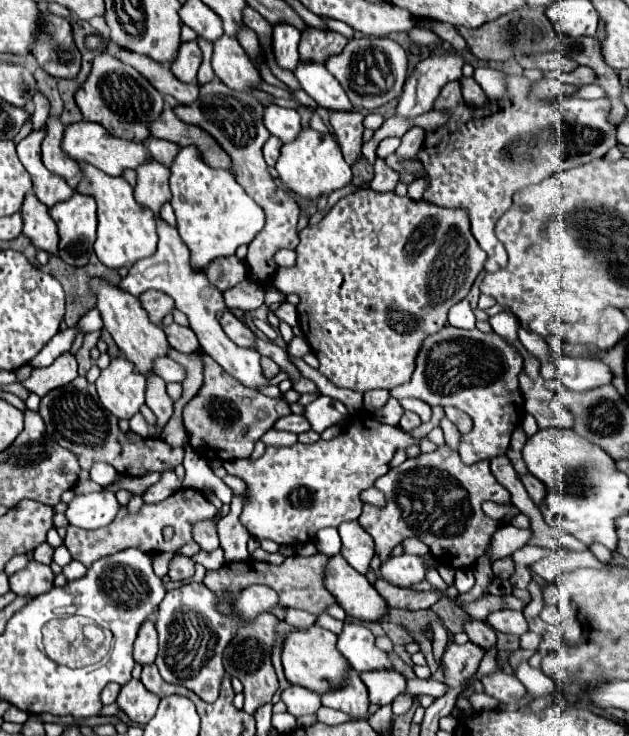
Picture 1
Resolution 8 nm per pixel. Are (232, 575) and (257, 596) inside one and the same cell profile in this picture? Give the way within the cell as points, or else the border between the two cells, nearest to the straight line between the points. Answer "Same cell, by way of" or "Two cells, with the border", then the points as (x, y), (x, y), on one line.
Two cells, with the border (234, 602), (239, 592), (259, 584), (270, 587), (277, 594)

